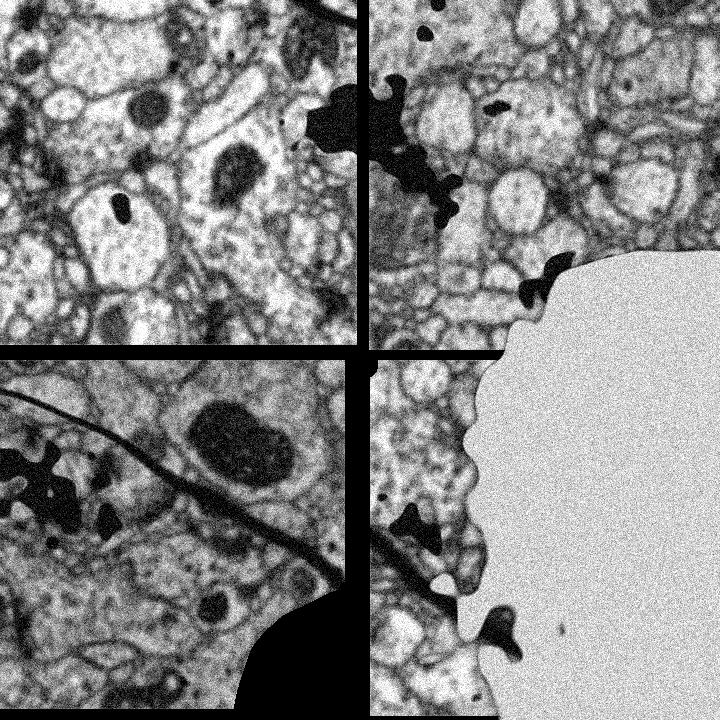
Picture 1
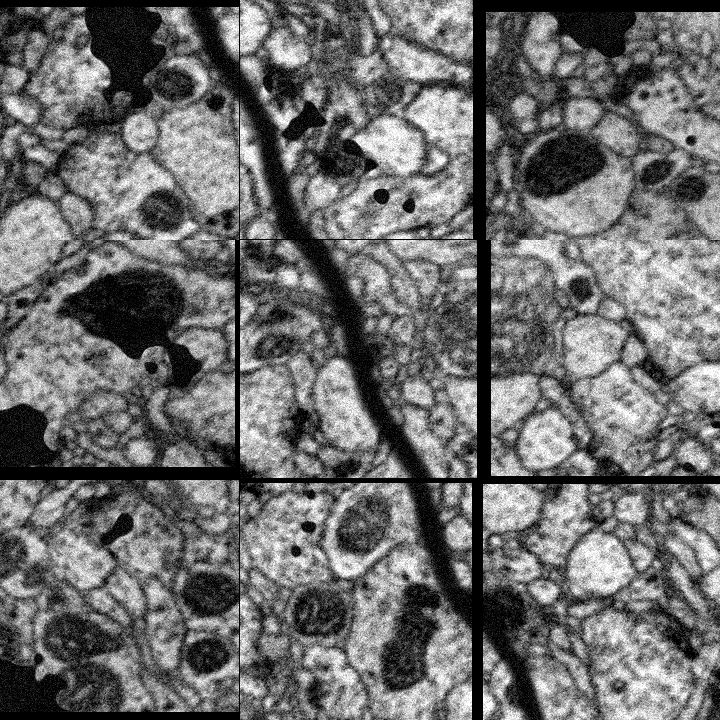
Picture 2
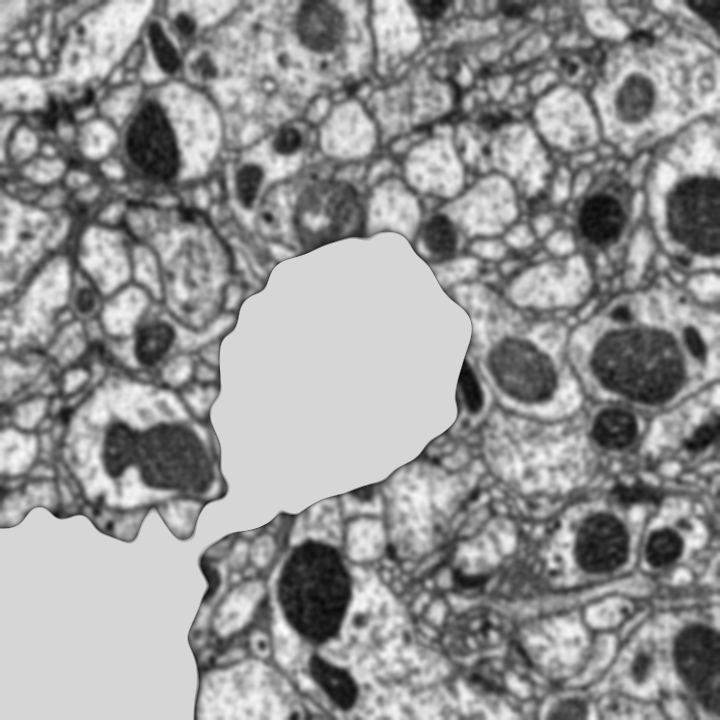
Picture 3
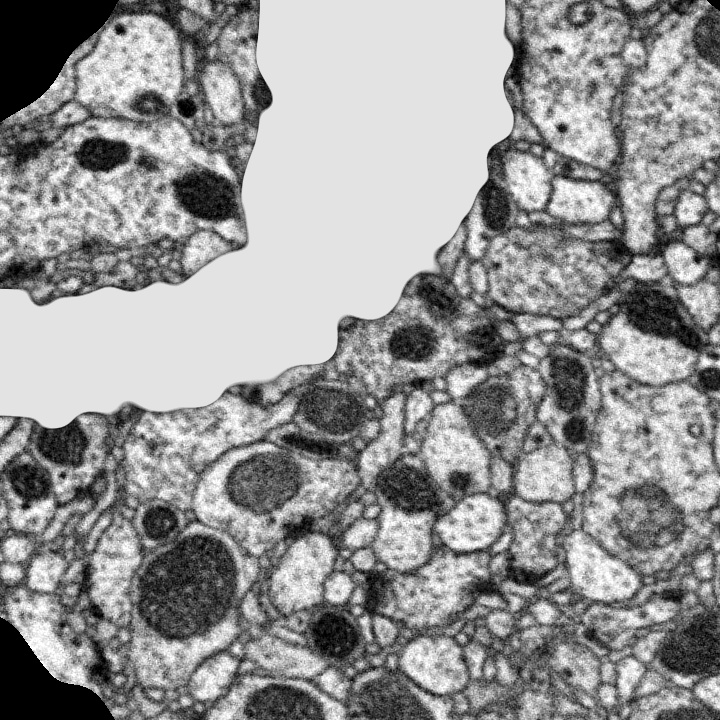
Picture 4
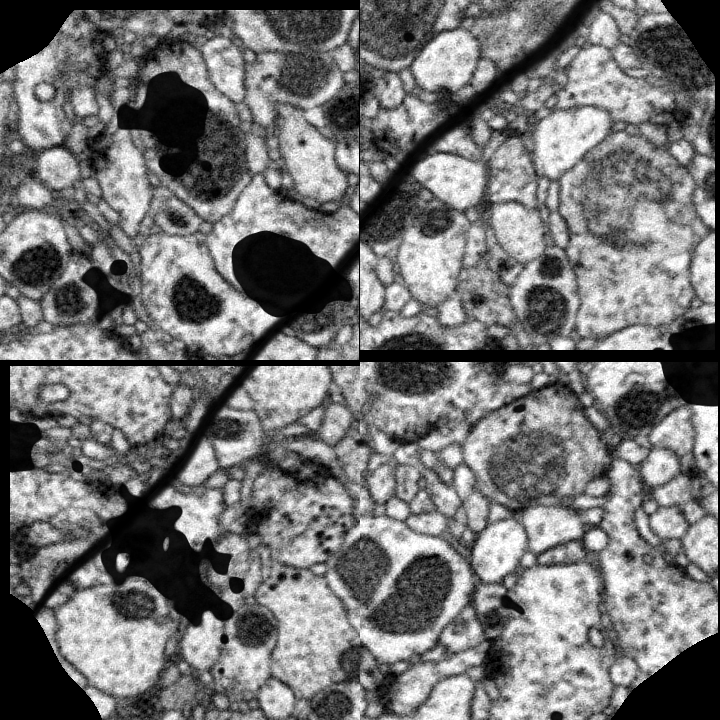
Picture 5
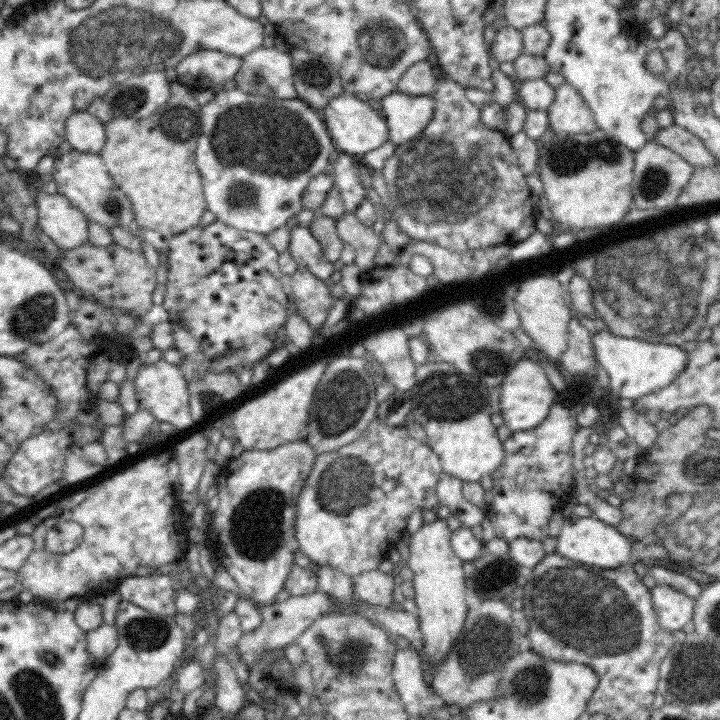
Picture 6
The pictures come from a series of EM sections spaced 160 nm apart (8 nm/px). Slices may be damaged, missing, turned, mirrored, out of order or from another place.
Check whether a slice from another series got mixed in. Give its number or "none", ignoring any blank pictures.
none

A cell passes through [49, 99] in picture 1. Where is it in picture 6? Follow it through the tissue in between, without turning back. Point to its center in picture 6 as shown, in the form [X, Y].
[84, 132]

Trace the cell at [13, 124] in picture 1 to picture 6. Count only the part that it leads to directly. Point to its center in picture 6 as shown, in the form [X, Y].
[50, 61]

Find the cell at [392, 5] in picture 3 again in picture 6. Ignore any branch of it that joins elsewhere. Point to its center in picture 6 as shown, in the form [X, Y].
[634, 369]

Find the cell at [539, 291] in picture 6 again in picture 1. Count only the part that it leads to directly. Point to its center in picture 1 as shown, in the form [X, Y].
[447, 123]

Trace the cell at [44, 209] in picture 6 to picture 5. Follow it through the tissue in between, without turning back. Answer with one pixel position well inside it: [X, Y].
[201, 646]

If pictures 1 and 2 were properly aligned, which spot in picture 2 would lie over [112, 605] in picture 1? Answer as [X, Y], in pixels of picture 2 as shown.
[172, 563]

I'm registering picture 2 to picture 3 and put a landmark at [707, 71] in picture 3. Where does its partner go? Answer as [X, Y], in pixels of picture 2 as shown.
[647, 709]

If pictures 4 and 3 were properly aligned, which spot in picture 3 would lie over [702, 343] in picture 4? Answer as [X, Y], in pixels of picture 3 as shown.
[147, 92]

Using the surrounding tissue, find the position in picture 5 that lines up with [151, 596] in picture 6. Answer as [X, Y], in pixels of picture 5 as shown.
[61, 300]

